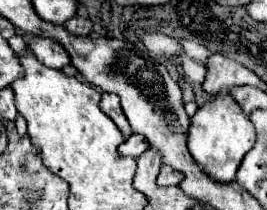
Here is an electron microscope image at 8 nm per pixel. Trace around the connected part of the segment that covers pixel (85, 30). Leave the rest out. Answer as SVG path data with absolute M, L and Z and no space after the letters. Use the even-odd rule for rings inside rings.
M72 17L64 23L64 29L72 35L90 35L92 31L92 23L90 19L80 19L80 17Z

